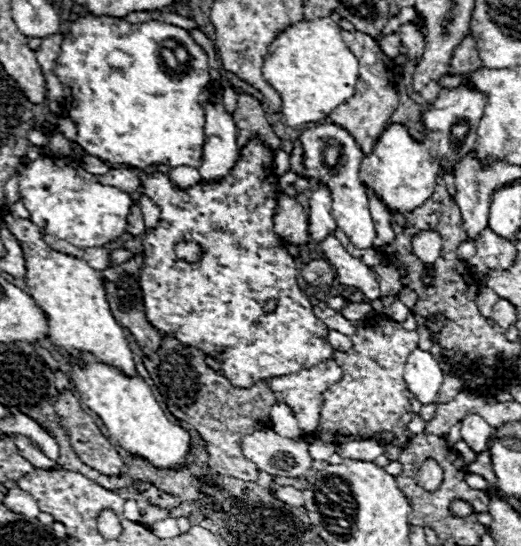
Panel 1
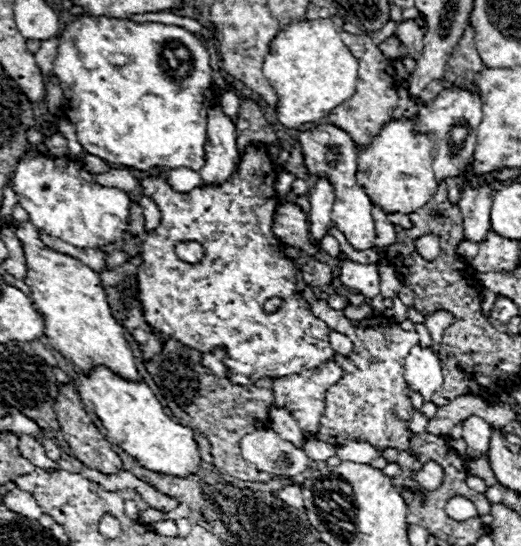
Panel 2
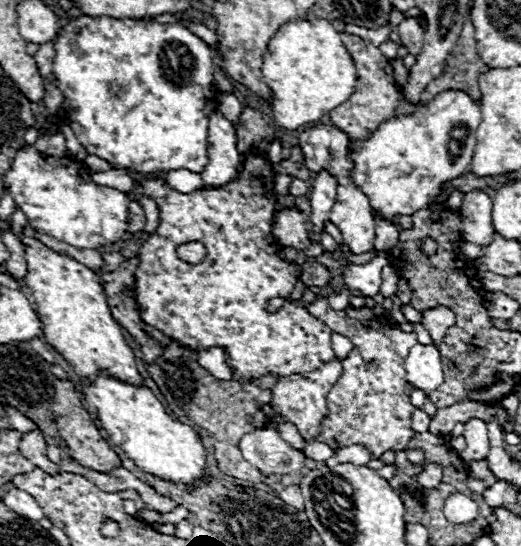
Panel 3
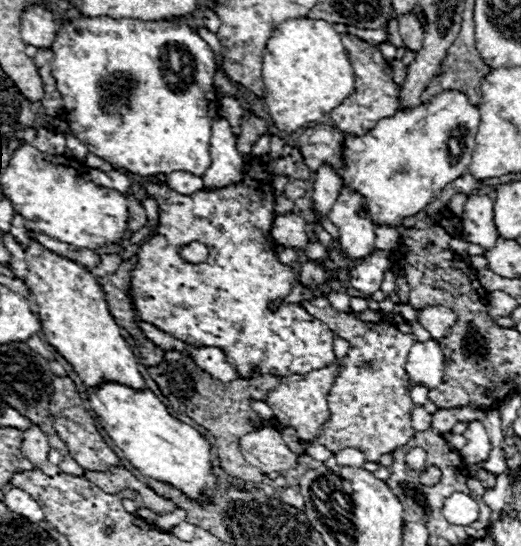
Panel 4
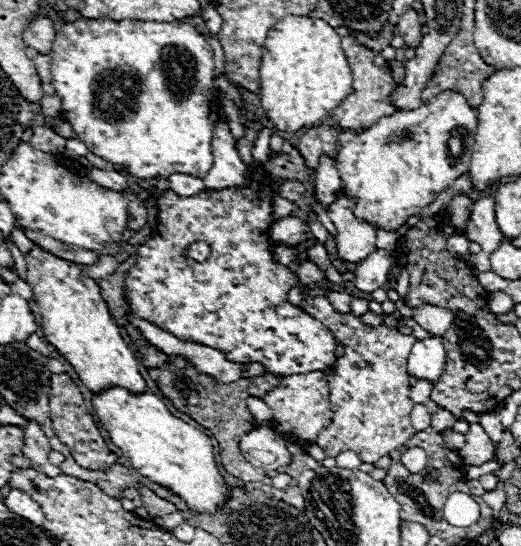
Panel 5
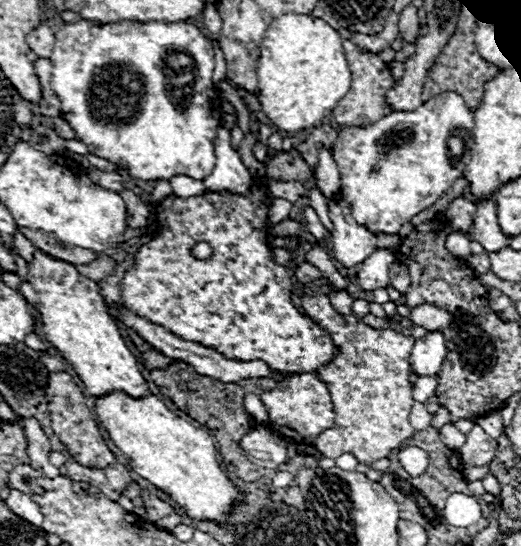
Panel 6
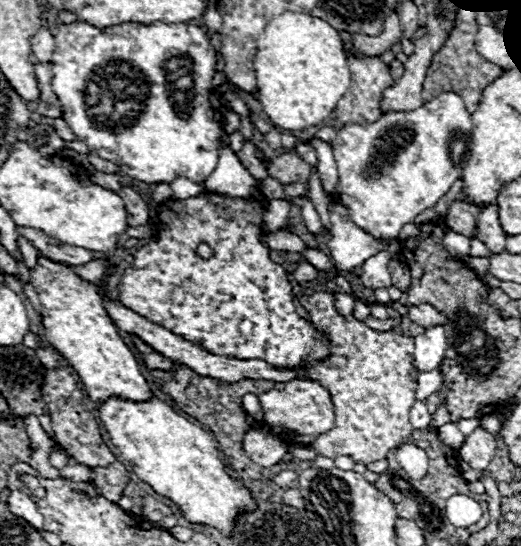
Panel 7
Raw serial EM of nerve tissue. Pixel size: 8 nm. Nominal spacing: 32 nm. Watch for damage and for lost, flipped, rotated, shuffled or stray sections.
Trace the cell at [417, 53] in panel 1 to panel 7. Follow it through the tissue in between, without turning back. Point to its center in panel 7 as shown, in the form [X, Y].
[409, 12]

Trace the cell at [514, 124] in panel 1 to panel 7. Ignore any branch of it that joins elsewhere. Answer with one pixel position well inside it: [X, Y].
[519, 117]

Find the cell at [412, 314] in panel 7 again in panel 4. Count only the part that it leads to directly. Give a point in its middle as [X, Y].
[436, 320]

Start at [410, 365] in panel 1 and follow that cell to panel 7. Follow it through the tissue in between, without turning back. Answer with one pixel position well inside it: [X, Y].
[430, 348]

